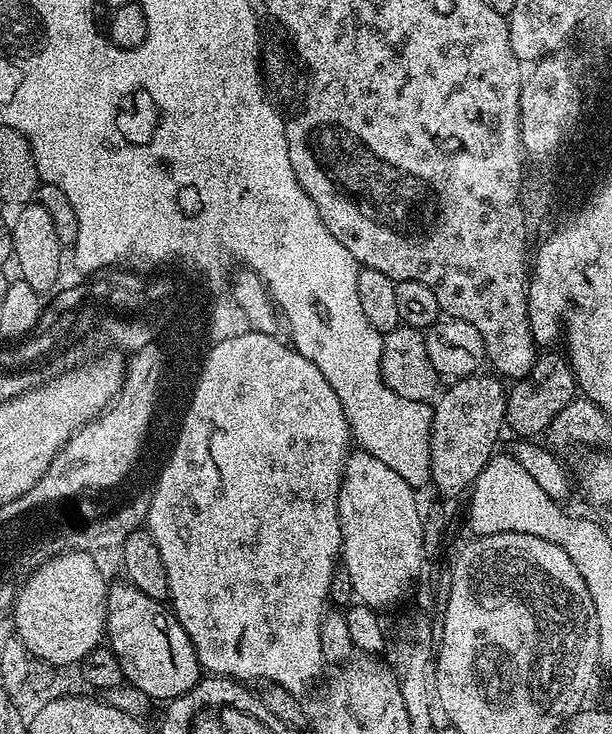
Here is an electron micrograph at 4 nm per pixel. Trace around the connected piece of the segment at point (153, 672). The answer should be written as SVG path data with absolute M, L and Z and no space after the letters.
M113 583L108 589L106 640L121 664L124 679L153 702L167 702L186 694L202 679L194 646L176 621L171 607L142 594L133 584Z

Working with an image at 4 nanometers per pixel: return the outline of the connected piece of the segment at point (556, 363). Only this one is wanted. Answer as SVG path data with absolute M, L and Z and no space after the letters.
M544 350L537 355L534 366L530 370L530 374L526 374L521 380L515 381L507 389L507 400L505 402L505 421L507 427L512 427L517 437L540 438L547 433L548 428L554 422L554 418L558 414L562 414L562 410L566 410L566 406L570 406L570 402L577 399L578 389L576 387L576 373L572 371L572 365L569 364L567 355L560 356L556 350Z

